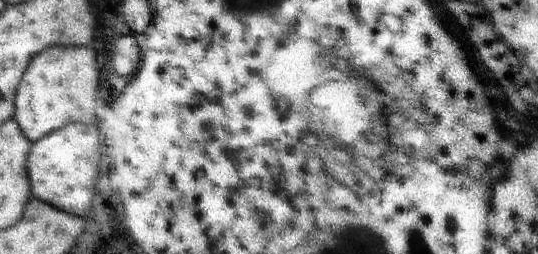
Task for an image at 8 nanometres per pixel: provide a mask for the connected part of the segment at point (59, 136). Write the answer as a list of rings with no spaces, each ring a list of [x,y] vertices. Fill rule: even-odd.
[[[73,123],[31,143],[27,164],[32,196],[76,216],[89,214],[100,170],[99,148],[93,148],[97,146],[93,138],[99,138],[95,125]]]

